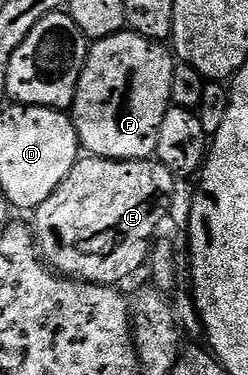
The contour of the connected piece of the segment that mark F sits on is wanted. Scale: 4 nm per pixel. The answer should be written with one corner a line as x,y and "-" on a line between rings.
128,28
120,34
96,39
90,45
71,107
71,117
82,151
94,158
118,158
124,162
152,159
157,152
159,124
163,124
163,116
171,105
174,65
175,58
168,45
145,38
142,34
134,34

